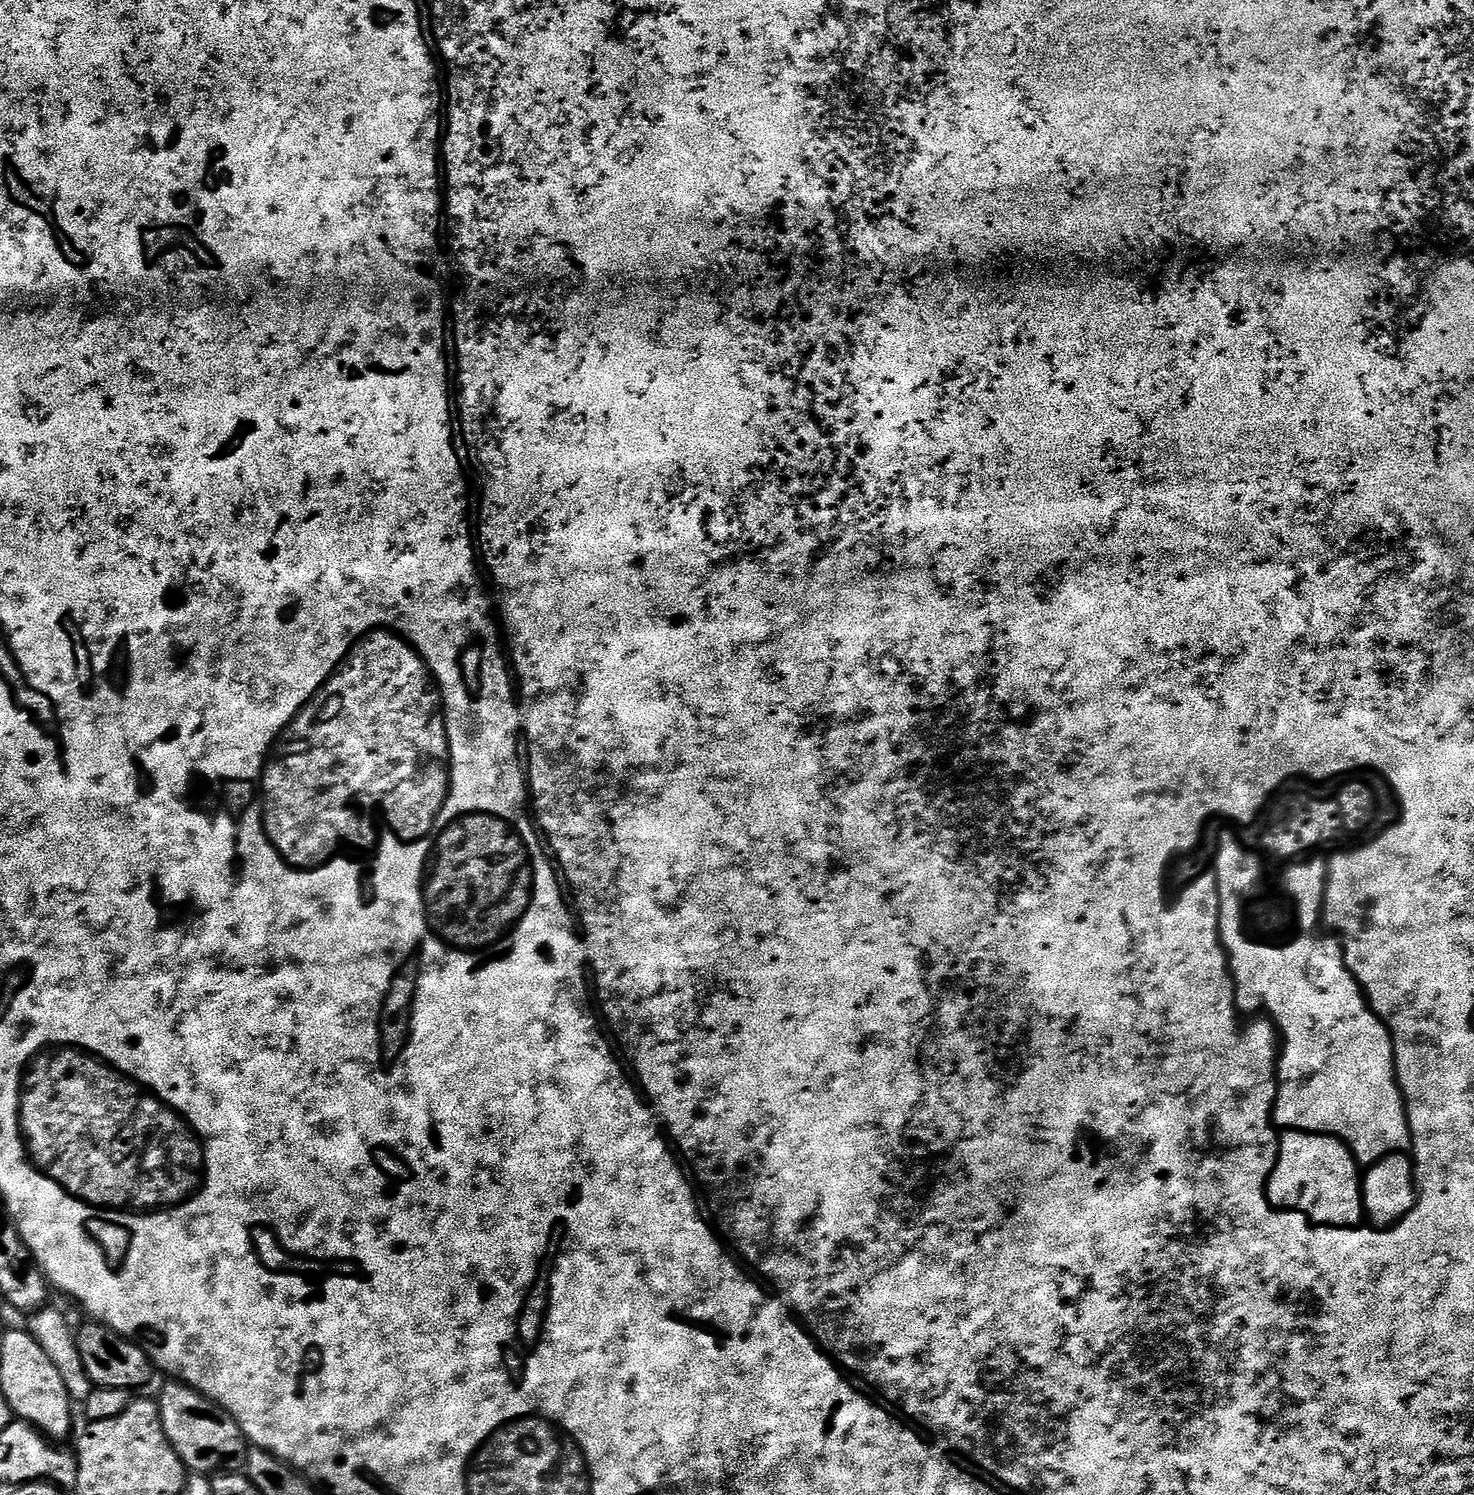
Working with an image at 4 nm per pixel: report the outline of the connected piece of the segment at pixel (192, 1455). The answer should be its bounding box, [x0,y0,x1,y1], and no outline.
[158,1382,249,1474]

